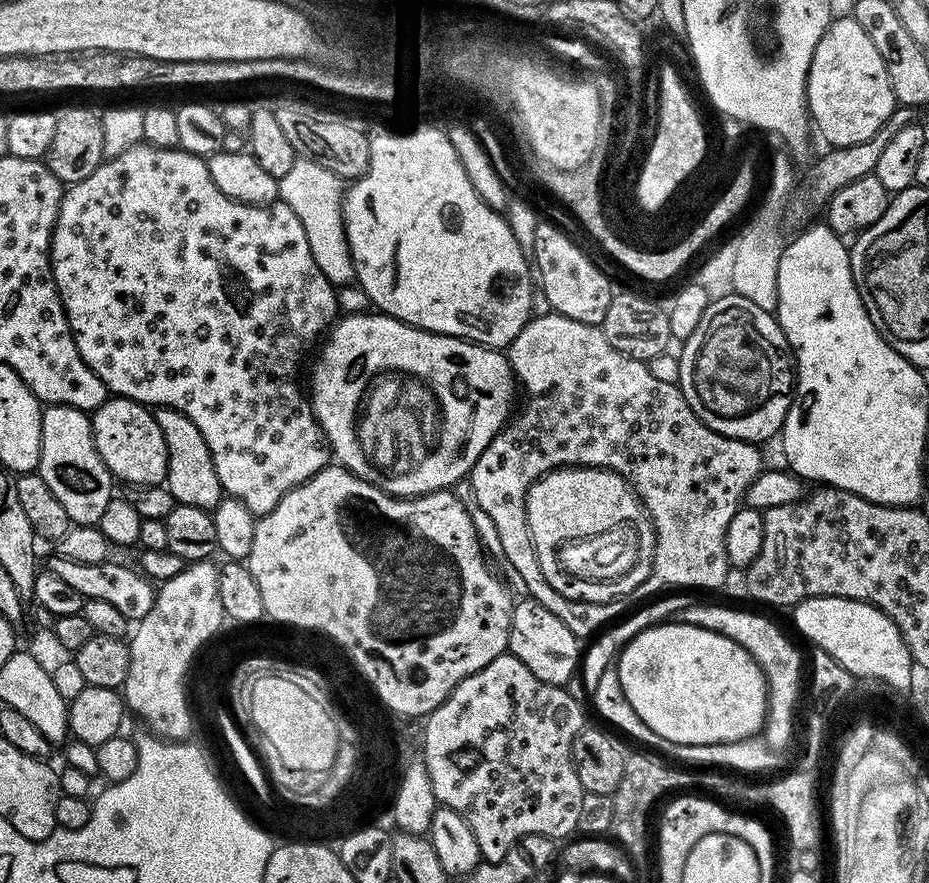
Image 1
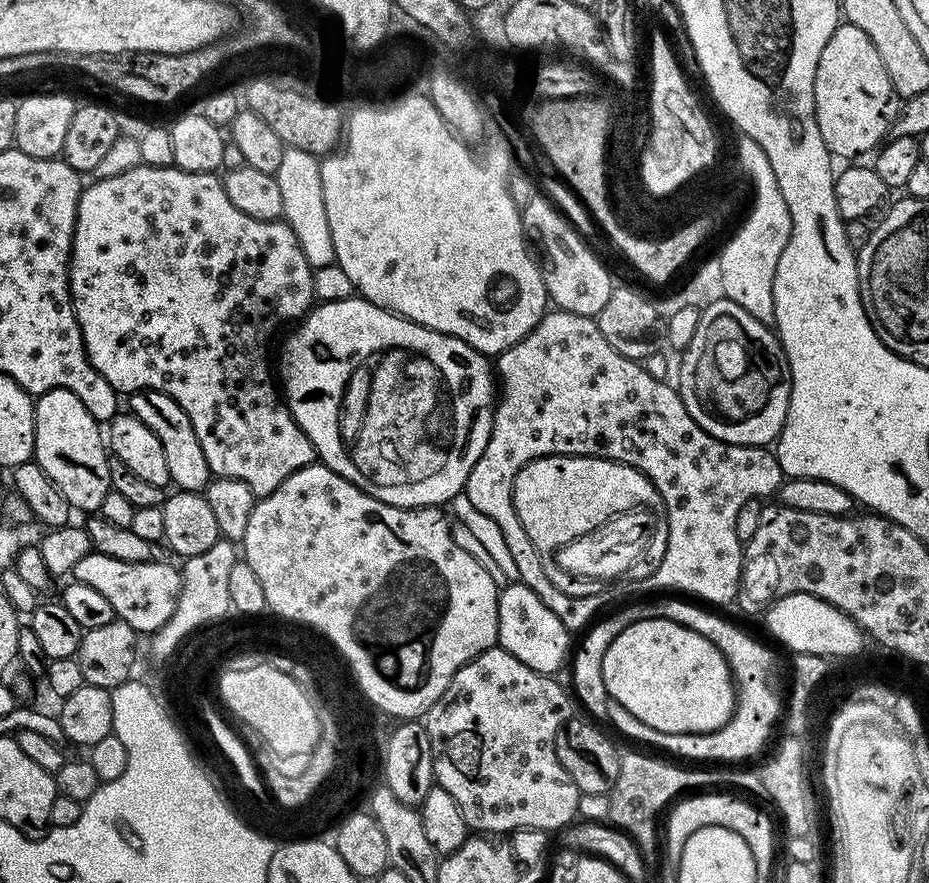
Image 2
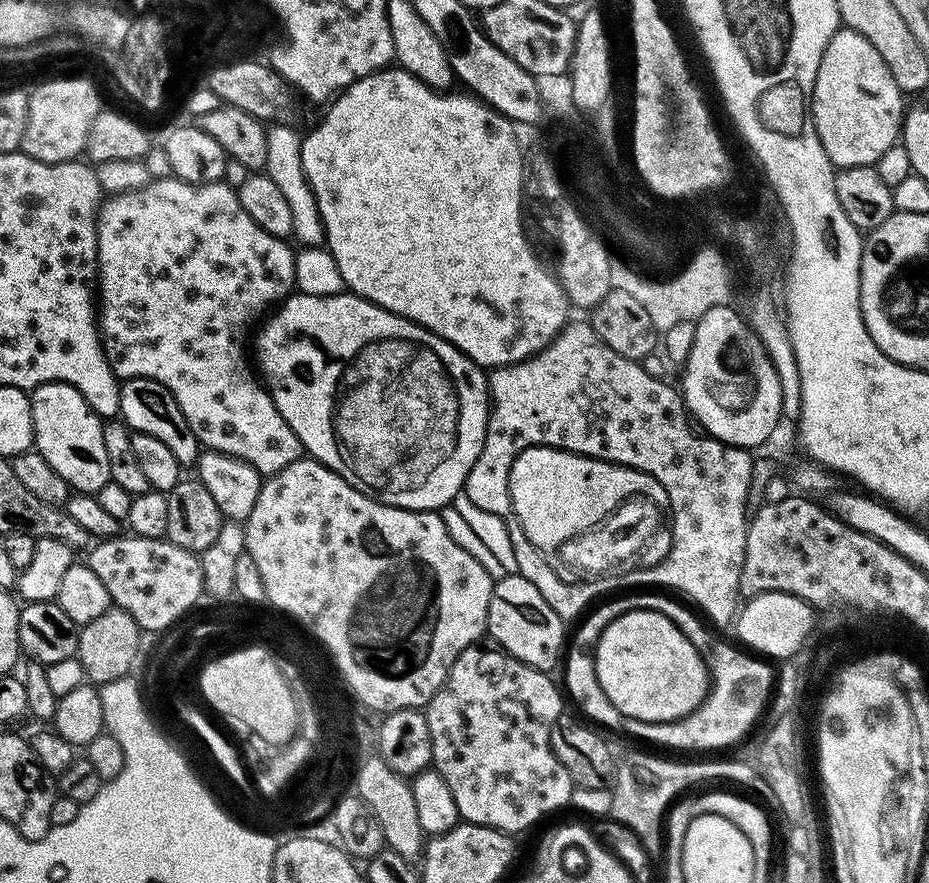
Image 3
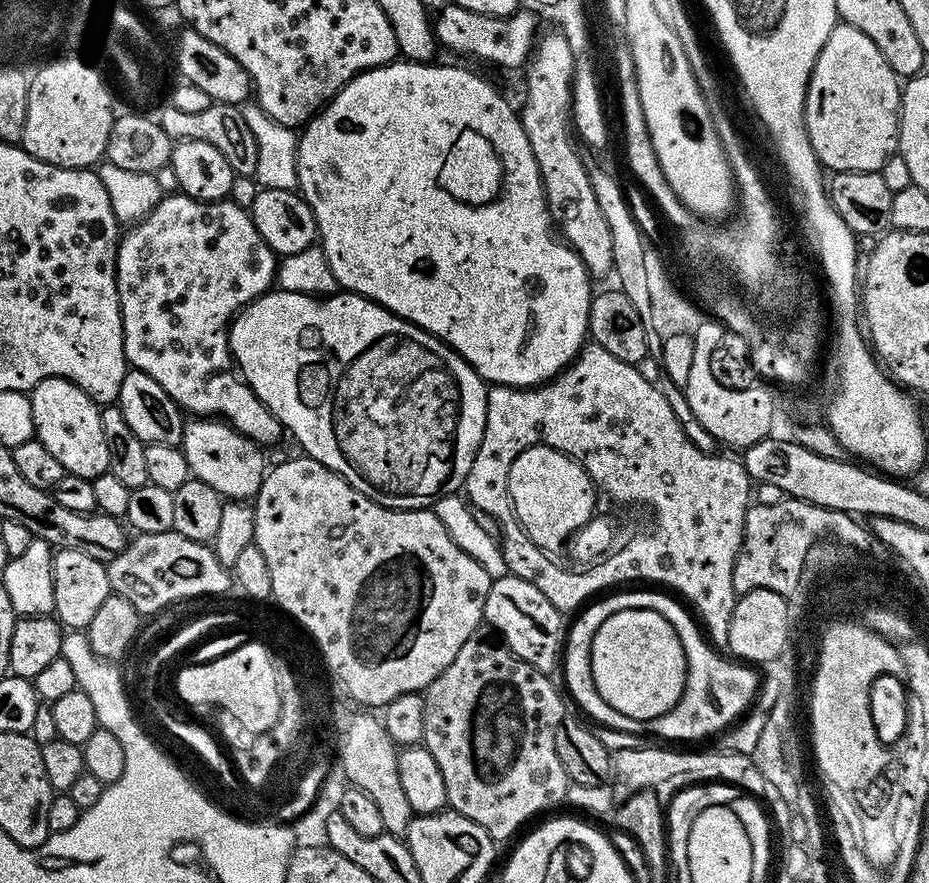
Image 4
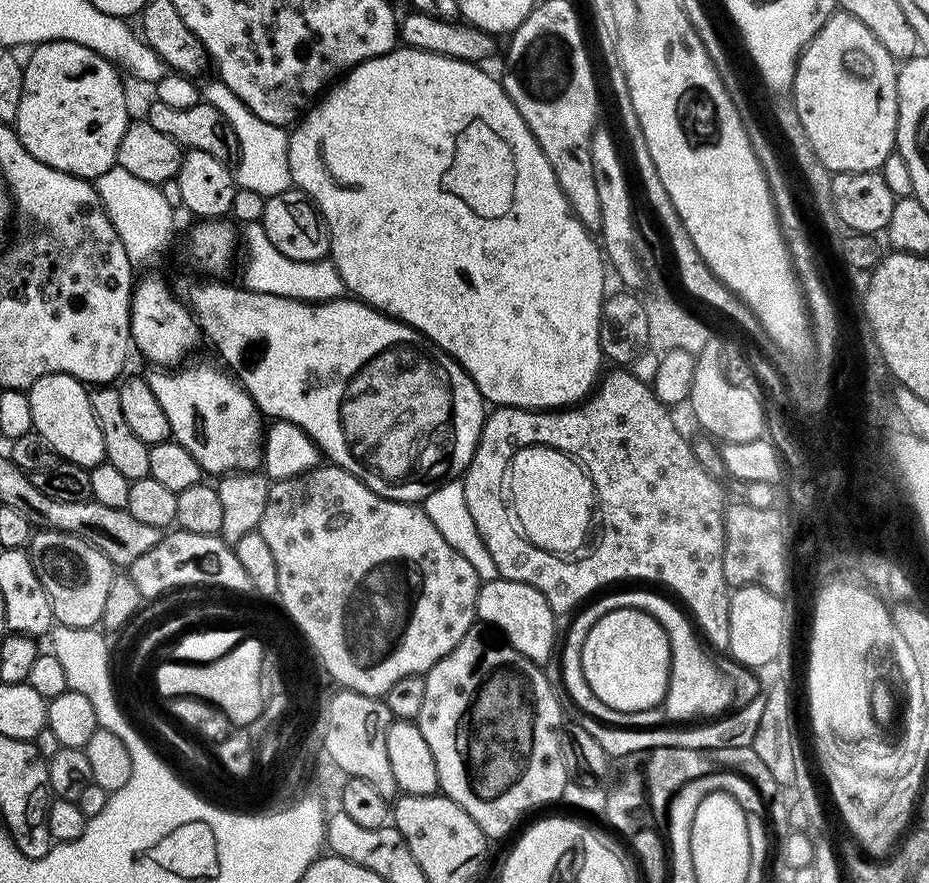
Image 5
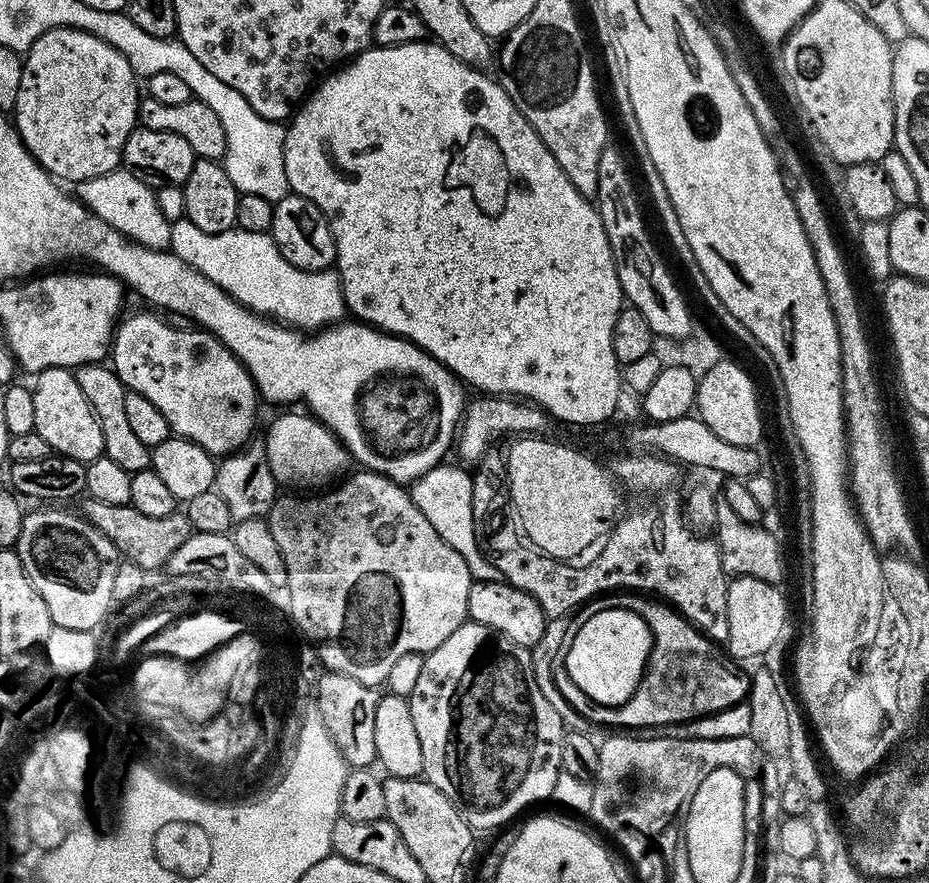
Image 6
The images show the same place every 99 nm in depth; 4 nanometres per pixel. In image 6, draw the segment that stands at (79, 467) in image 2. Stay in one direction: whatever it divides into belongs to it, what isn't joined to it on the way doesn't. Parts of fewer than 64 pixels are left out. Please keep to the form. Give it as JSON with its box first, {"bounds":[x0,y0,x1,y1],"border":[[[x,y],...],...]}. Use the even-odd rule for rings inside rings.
{"bounds":[31,368,103,462],"border":[[[51,368],[39,373],[35,380],[36,384],[31,385],[34,398],[34,431],[42,434],[42,438],[46,438],[46,442],[50,442],[53,453],[85,462],[103,456],[102,430],[98,430],[96,415],[92,413],[90,402],[86,402],[86,394],[82,394],[81,388],[78,387],[75,371],[67,368]]]}

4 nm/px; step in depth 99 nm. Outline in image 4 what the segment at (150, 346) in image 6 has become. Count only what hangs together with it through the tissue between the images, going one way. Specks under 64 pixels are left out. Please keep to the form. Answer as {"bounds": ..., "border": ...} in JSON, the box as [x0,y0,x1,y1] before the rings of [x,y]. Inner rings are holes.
{"bounds":[184,418,265,502],"border":[[[192,418],[184,425],[184,457],[188,471],[206,486],[214,486],[228,502],[248,502],[256,497],[264,481],[265,449],[219,418]]]}

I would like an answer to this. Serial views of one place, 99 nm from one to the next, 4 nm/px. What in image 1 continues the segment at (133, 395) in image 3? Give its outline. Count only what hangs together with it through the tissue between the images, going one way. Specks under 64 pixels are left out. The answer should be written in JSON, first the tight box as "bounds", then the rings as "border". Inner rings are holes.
{"bounds":[154,408,222,510],"border":[[[156,408],[154,415],[162,430],[162,438],[166,438],[166,450],[168,451],[166,487],[170,490],[170,494],[174,494],[177,504],[198,506],[209,510],[215,508],[216,503],[222,499],[222,489],[218,482],[218,474],[214,470],[214,462],[210,458],[210,446],[206,446],[206,438],[202,438],[202,430],[198,430],[198,426],[194,426],[194,422],[190,422],[190,418],[186,418],[186,414],[173,408]]]}

